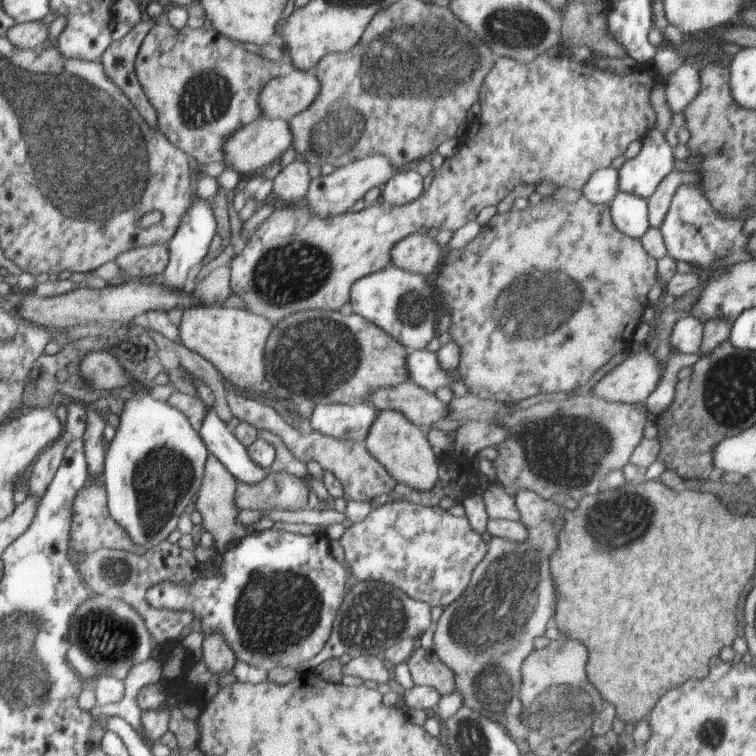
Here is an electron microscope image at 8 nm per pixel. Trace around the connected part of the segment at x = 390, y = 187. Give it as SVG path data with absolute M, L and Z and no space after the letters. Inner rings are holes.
M402 170L384 184L381 195L390 206L404 206L416 200L424 192L424 180L416 170Z

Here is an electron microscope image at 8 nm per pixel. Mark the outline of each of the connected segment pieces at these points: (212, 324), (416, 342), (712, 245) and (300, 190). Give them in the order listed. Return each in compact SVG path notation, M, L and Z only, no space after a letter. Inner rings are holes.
M206 305L186 308L182 313L177 313L177 316L182 344L213 364L222 378L231 382L231 387L266 387L264 348L273 326L268 318L243 308Z
M387 265L351 285L349 302L354 314L382 328L408 351L416 351L425 349L437 334L437 324L433 323L437 306L431 302L431 296L432 284L428 284L428 276Z
M698 183L682 184L672 198L669 211L666 213L660 225L660 234L664 244L674 260L688 262L694 269L706 272L716 260L724 258L734 250L746 250L748 246L748 234L744 232L744 220L742 218L724 218L718 214L710 200L704 196Z
M298 157L273 179L273 191L286 202L298 202L306 196L310 182L308 163Z

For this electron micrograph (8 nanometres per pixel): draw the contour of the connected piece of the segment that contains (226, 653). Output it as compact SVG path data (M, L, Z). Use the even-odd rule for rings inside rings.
M220 632L205 634L202 642L202 658L210 672L218 675L232 673L237 656Z

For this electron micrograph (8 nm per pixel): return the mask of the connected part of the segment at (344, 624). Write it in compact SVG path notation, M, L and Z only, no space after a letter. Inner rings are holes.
M376 580L357 582L344 596L328 642L314 658L303 663L303 668L316 671L321 663L338 659L342 654L355 657L371 653L376 659L384 661L385 651L389 646L397 645L406 638L419 639L428 630L431 624L430 610L431 606L426 602L412 600L402 590L390 584ZM381 652L384 653L384 660L378 656Z

